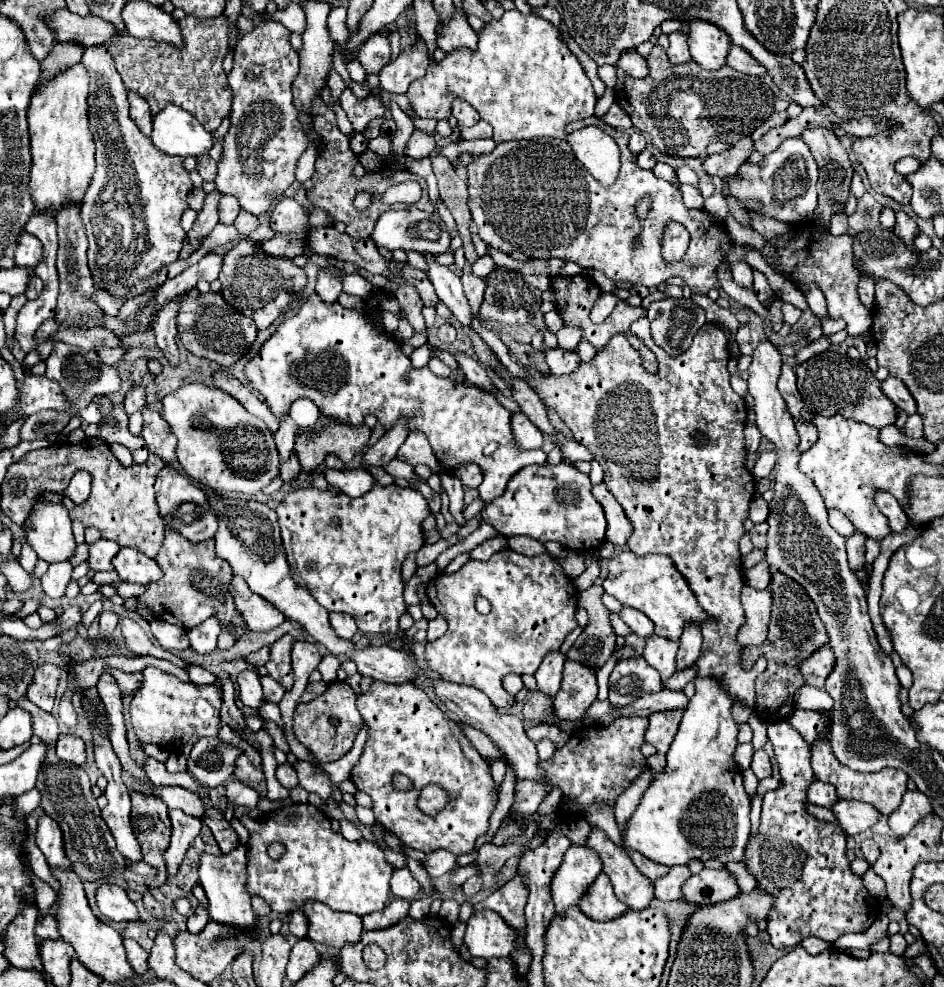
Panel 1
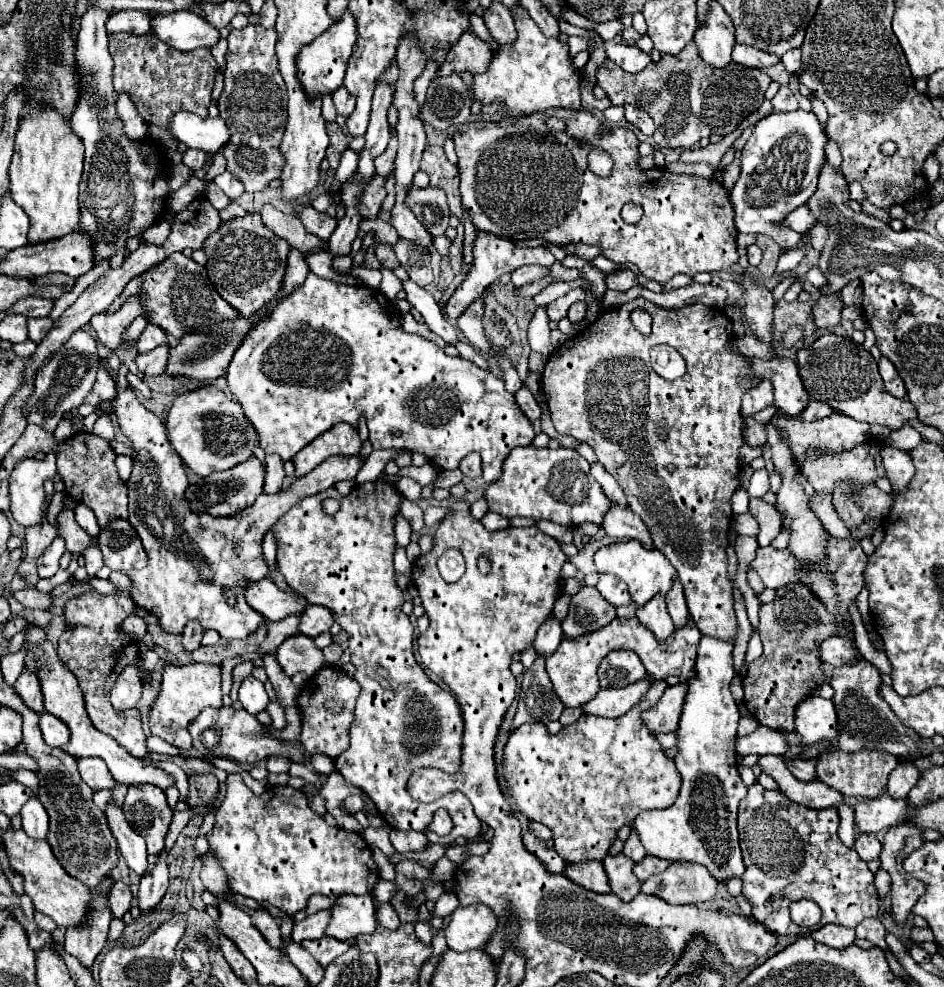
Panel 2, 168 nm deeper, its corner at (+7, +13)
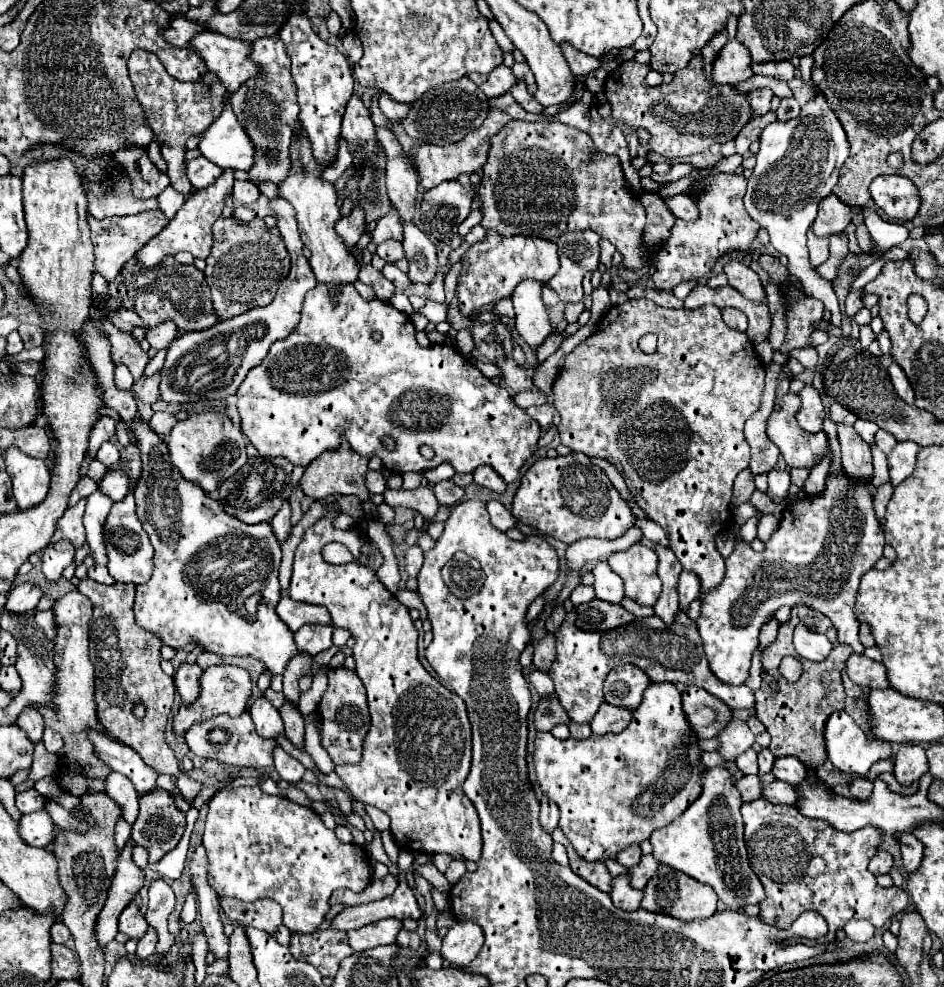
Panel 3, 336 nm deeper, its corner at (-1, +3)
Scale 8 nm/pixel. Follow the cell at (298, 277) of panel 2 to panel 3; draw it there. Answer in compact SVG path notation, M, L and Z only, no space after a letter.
M281 197L271 201L271 207L275 211L277 227L283 235L285 247L291 255L291 271L287 279L281 283L275 299L267 307L253 307L243 315L221 321L219 325L201 333L191 331L191 333L179 335L171 345L171 349L167 351L167 359L161 369L159 391L163 401L167 403L193 403L199 399L223 401L229 395L235 395L247 371L265 359L265 355L269 353L269 347L277 339L287 337L289 331L297 327L305 293L317 285L317 279L313 277L313 269L309 269L309 261L303 255L303 241L297 229L293 207Z

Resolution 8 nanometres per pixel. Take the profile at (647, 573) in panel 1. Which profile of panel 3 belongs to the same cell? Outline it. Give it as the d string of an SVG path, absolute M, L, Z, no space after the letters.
M635 543L623 553L609 555L607 563L623 579L627 597L639 605L653 607L661 595L661 579L657 577L657 555L653 549Z

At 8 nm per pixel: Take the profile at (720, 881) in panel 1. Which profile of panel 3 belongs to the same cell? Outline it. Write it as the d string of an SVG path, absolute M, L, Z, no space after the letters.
M665 865L659 867L657 877L653 877L653 881L643 891L645 891L645 897L641 901L643 909L653 911L653 913L667 913L681 921L707 919L717 909L717 893L713 893L713 889L709 889L709 885L701 885L699 881L685 877L685 873L677 873L677 869L669 869Z

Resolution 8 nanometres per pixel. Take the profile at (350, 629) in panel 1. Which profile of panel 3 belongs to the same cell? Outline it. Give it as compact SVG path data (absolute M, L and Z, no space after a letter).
M303 625L295 633L295 643L297 643L299 651L305 651L309 655L317 655L333 645L331 635L333 635L331 625Z

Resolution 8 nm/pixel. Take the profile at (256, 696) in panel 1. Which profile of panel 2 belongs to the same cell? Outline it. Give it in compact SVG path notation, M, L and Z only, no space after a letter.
M253 675L243 679L243 683L239 687L239 693L237 693L237 699L243 705L243 709L251 715L257 715L257 713L265 711L265 707L269 705L269 697L265 693L263 683L257 681Z

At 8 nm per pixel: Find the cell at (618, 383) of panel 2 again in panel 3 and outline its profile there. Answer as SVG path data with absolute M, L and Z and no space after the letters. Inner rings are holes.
M629 299L623 305L613 305L601 319L599 329L583 343L579 343L567 357L565 365L559 371L555 383L553 383L553 403L555 409L561 413L561 423L559 423L559 437L561 443L571 447L571 451L581 451L587 457L601 457L607 459L611 465L617 467L617 471L623 475L631 495L635 497L635 503L647 513L651 521L663 527L669 539L671 551L677 555L679 563L683 565L685 571L691 571L699 577L701 581L701 593L709 593L709 589L715 589L723 579L725 579L725 559L719 555L715 547L715 537L717 533L725 531L727 521L731 517L731 499L733 499L733 481L739 471L747 469L751 458L750 447L743 437L743 425L747 417L751 417L759 405L761 405L761 395L765 389L765 365L755 353L755 347L747 339L745 333L735 331L725 325L721 311L715 305L705 305L701 309L665 309L655 305L649 299ZM647 333L655 333L659 343L657 351L653 355L647 355L639 349L639 339Z

